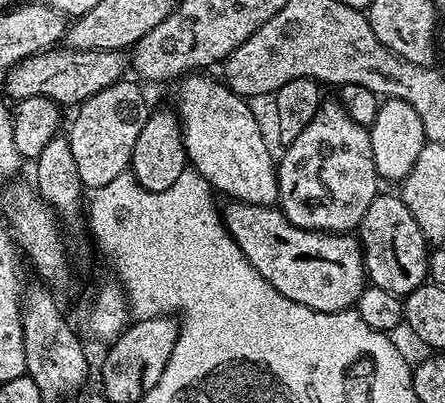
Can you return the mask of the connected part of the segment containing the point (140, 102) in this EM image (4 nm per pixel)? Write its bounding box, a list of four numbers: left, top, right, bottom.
[69,78,149,190]

